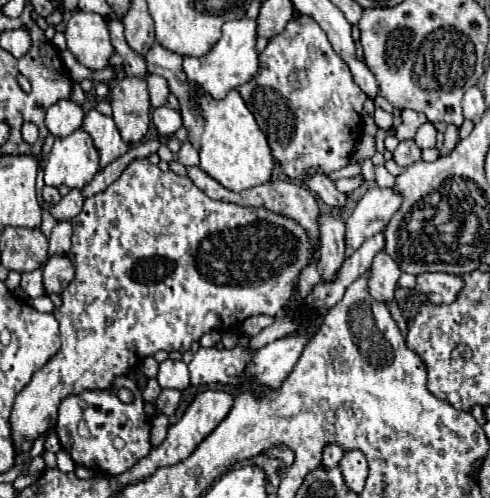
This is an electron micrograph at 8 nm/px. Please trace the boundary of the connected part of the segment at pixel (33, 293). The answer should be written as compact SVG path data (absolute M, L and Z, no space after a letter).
M34 269L30 273L22 273L22 283L20 287L34 299L40 295L46 295L44 283L42 283L42 269Z

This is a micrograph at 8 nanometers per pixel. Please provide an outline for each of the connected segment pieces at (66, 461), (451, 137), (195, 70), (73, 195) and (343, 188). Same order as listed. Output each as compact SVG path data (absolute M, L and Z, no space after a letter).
M61 449L58 453L56 453L57 458L57 468L64 473L73 472L75 470L76 464L73 459Z
M448 125L446 133L444 133L444 145L438 149L440 155L448 155L456 147L456 143L458 143L458 127Z
M238 19L222 25L220 41L200 59L184 57L182 71L190 79L190 83L198 83L204 91L208 91L214 99L224 99L228 91L252 79L258 71L258 53L254 51L256 43L256 21L254 19Z
M70 189L70 193L66 197L62 197L62 201L58 205L50 207L50 213L58 219L58 221L72 221L78 211L82 211L82 203L84 203L84 195L80 189Z
M356 175L356 177L348 177L348 179L338 179L336 181L336 187L338 187L338 191L340 193L352 193L352 191L356 191L360 185L364 183L364 177L362 175Z

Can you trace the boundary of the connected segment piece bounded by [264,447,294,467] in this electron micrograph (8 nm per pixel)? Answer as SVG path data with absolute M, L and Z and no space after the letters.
M274 447L274 449L270 449L270 451L264 451L264 455L270 455L270 457L278 457L278 459L282 459L288 467L294 463L294 453L288 449L288 447Z

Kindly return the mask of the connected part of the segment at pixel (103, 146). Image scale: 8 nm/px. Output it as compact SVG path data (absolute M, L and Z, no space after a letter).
M90 109L86 113L82 129L94 139L94 145L100 155L100 163L104 167L128 151L128 143L122 141L114 119L102 115L96 109Z

